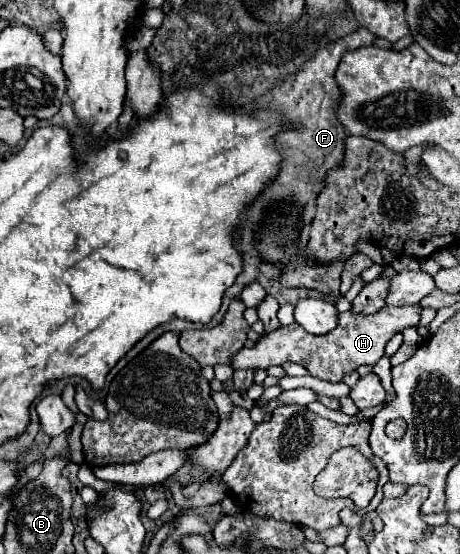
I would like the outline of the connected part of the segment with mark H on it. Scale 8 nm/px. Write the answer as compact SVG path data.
M417 305L383 307L377 311L377 315L357 315L347 311L339 315L337 329L333 329L333 333L325 333L323 337L313 337L311 333L305 333L297 323L291 323L259 339L255 347L241 349L237 359L233 359L233 369L267 369L271 365L293 361L303 365L313 377L337 383L341 381L343 373L351 373L359 365L375 365L383 357L385 346L395 333L418 325L421 319L419 313L421 311Z

